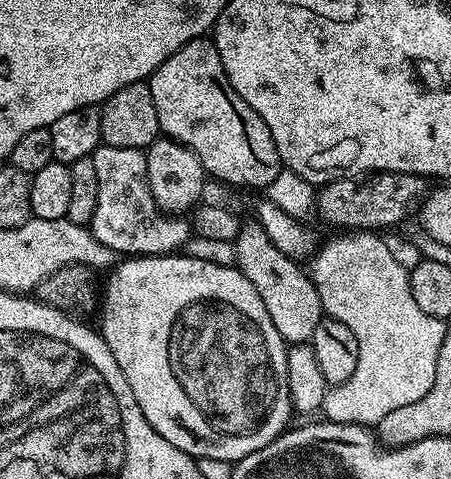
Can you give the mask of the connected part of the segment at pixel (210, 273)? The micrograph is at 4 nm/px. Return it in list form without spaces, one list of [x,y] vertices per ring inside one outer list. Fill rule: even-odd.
[[[158,254],[127,258],[114,265],[111,277],[107,280],[107,289],[101,292],[101,312],[103,308],[103,341],[109,346],[117,366],[125,374],[129,382],[129,390],[133,390],[133,398],[137,398],[137,406],[141,406],[141,414],[165,438],[165,442],[173,442],[177,450],[193,457],[217,458],[234,462],[269,446],[277,437],[288,431],[292,423],[293,405],[291,401],[289,374],[287,373],[288,345],[277,334],[277,326],[273,326],[273,318],[269,318],[269,310],[265,310],[265,302],[261,302],[261,294],[253,290],[253,282],[245,278],[245,274],[238,267],[217,266],[213,262],[198,260],[186,254]]]

